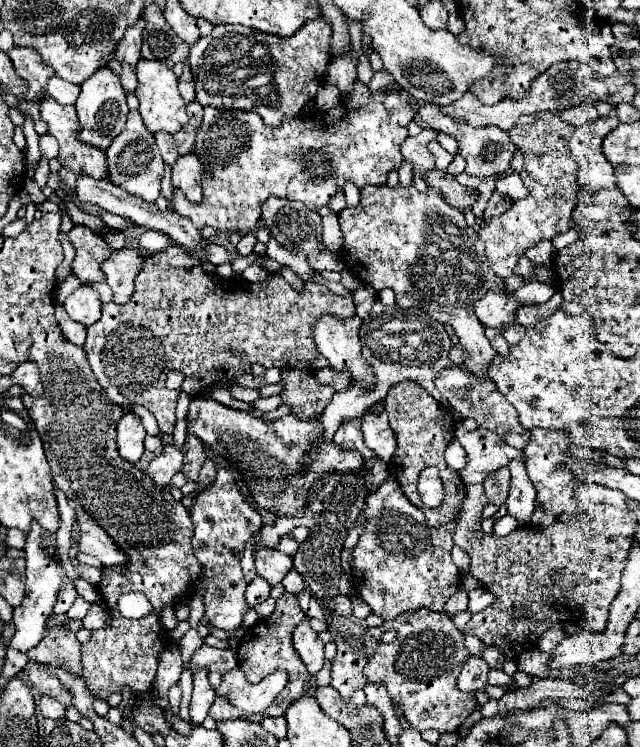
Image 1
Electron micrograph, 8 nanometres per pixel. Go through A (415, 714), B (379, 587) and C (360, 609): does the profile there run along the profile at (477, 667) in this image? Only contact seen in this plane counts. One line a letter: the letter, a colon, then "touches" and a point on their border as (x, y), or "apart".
A: touches (457, 679)
B: apart
C: apart

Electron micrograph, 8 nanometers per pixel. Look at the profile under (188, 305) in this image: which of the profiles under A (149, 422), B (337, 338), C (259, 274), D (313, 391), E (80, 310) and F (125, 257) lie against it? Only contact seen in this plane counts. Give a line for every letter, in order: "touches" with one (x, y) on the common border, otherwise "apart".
A: touches (149, 411)
B: touches (311, 332)
C: touches (256, 282)
D: touches (298, 369)
E: touches (98, 319)
F: touches (134, 285)

